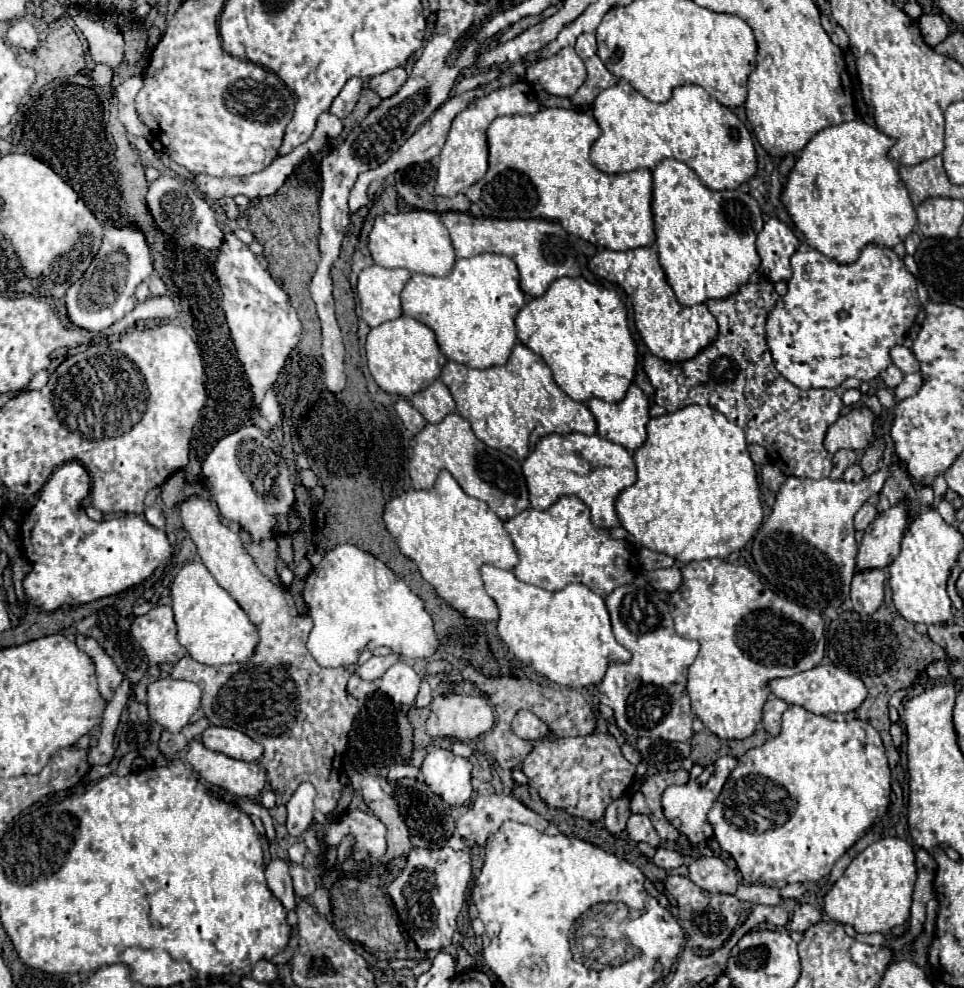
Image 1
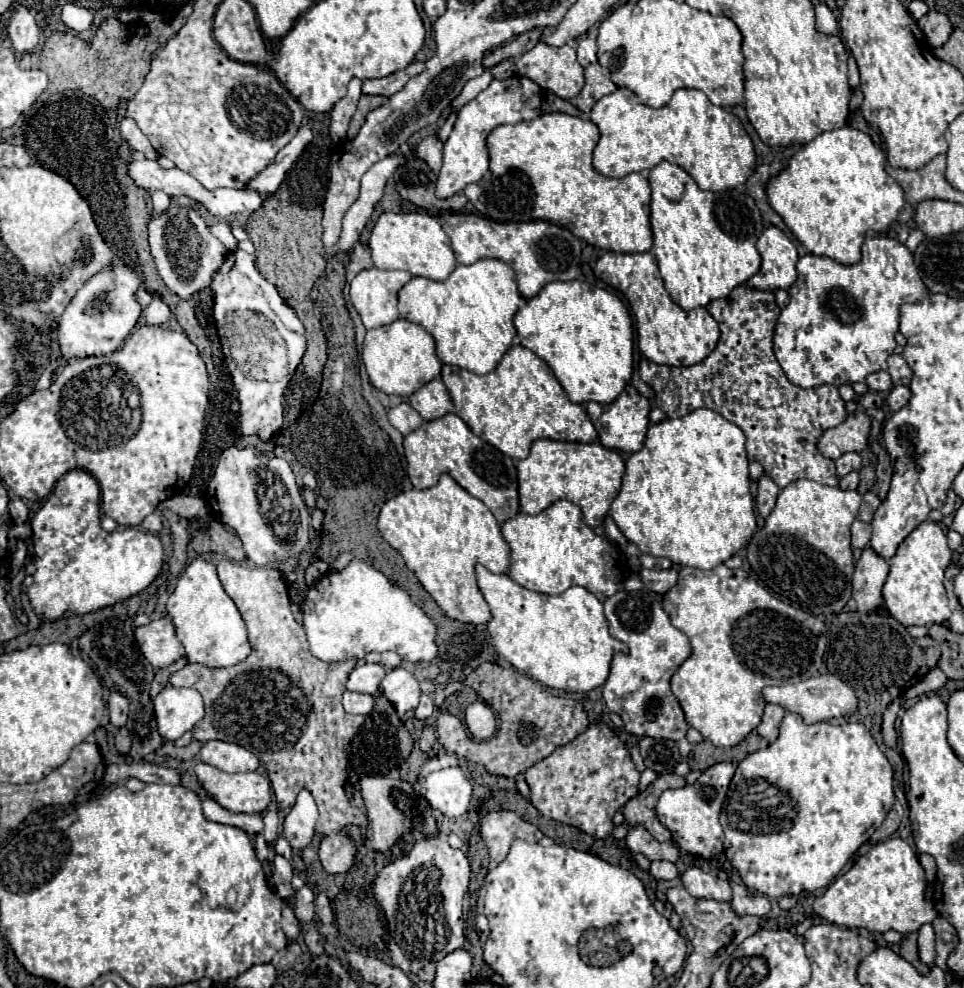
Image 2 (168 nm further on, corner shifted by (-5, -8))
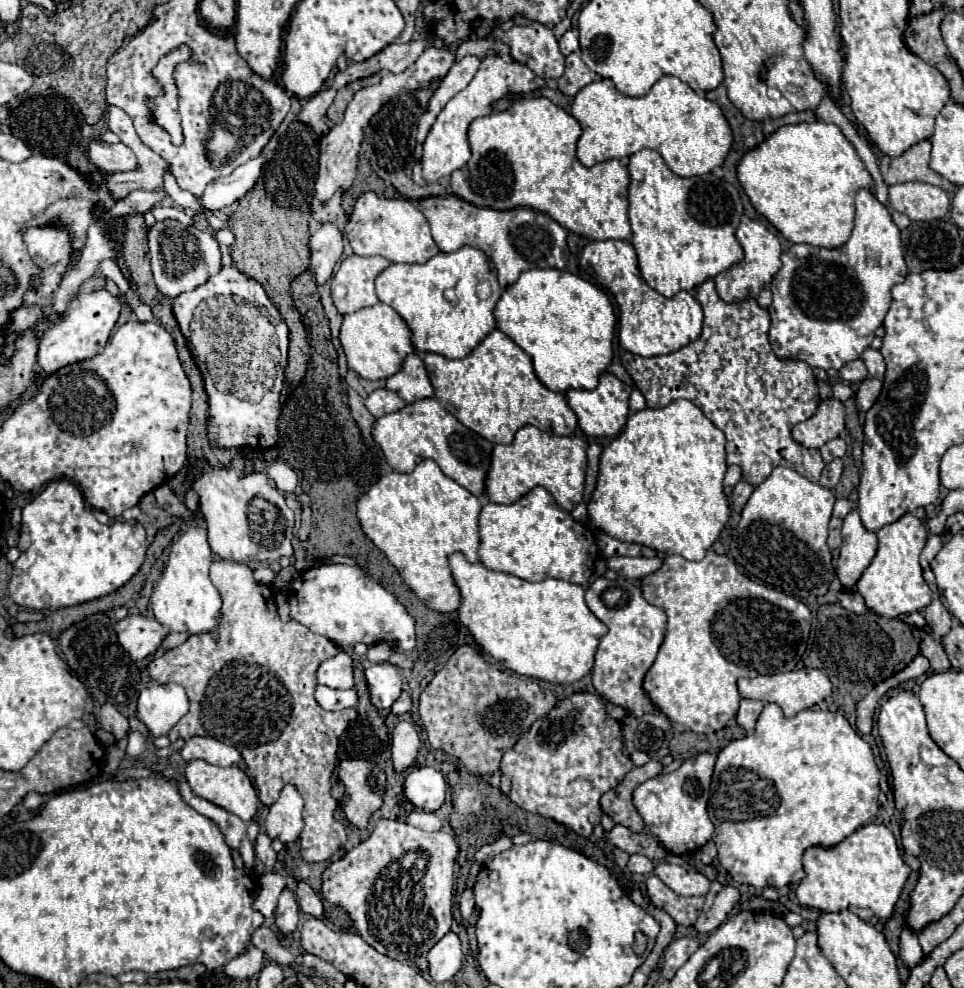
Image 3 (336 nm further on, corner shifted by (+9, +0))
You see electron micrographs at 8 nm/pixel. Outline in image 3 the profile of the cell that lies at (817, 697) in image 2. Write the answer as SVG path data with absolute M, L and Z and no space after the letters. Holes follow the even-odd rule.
M803 668L803 670L791 670L785 674L773 674L773 676L757 676L757 678L741 678L737 680L739 694L743 698L753 698L761 702L775 702L781 706L783 714L787 718L795 716L797 712L811 708L813 704L825 700L831 694L831 682L821 670L813 668Z

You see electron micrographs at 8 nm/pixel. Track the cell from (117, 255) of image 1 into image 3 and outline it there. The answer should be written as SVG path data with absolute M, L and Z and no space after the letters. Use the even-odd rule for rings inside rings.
M93 276L93 278L85 280L81 284L77 296L69 304L69 310L65 312L63 320L59 320L57 324L51 324L39 342L37 382L45 380L45 376L51 376L53 372L57 372L63 366L69 366L69 364L75 364L75 362L101 354L117 318L119 318L119 312L121 312L119 298L111 296L105 290L105 280L101 280L101 276Z

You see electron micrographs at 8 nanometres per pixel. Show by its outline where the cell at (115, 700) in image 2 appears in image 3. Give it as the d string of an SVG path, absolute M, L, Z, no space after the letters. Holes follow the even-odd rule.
M105 702L101 706L101 712L99 712L99 722L101 722L101 728L109 734L113 734L115 742L119 742L121 738L125 738L129 734L129 720L115 710L113 704Z

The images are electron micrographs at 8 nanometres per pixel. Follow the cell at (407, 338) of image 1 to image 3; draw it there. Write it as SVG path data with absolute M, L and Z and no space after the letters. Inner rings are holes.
M383 302L345 314L339 330L339 340L347 356L347 366L355 370L361 378L369 380L389 378L391 374L399 372L403 358L415 350L411 344L411 330L403 322L403 318Z

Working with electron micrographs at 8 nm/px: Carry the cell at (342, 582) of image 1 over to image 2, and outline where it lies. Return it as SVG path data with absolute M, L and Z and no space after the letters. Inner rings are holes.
M353 558L343 570L323 574L307 592L303 602L303 624L309 650L315 658L333 664L349 658L363 660L369 652L393 650L405 662L433 662L437 658L437 628L429 616L409 598L409 594L391 584L371 564Z

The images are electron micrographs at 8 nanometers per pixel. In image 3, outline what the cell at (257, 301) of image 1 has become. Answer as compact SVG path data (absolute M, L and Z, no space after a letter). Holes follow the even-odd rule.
M223 266L207 284L177 296L173 316L205 382L209 444L217 448L275 446L289 330L263 286L235 266Z

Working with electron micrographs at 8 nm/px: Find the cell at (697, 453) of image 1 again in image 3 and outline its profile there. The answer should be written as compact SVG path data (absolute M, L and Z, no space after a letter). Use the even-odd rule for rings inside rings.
M675 400L669 406L659 408L659 410L645 408L641 412L633 412L629 416L625 428L619 432L619 436L615 436L615 440L599 456L597 484L595 484L595 490L593 490L591 500L587 504L589 522L593 526L597 526L599 530L607 532L609 536L617 538L617 540L635 542L635 544L641 544L641 546L649 546L649 548L653 548L657 552L663 552L667 556L669 554L679 554L679 556L683 556L687 560L703 560L705 552L719 538L723 526L729 520L729 504L727 504L727 498L723 494L723 476L725 476L725 470L727 470L727 462L725 462L725 436L723 436L723 432L719 428L713 426L713 422L709 418L705 418L705 414L693 402L689 402L689 400Z

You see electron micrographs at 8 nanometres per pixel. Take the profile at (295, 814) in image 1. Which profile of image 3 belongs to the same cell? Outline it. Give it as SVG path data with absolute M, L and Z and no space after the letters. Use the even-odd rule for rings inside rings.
M287 784L281 790L279 800L269 808L269 814L265 818L265 830L271 838L281 840L283 844L295 842L303 830L303 798L301 794Z

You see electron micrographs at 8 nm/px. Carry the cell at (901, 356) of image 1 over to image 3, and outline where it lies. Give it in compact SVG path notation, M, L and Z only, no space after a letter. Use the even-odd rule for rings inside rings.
M867 348L863 352L863 362L865 362L871 378L879 378L879 380L883 378L883 374L885 374L885 360L883 360L883 356L881 356L879 350Z

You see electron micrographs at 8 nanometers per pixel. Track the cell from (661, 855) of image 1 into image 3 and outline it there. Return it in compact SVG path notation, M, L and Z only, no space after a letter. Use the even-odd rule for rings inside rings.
M633 854L631 858L629 858L629 862L627 862L627 868L631 870L631 872L637 872L637 874L645 874L645 876L649 876L651 872L653 872L653 862L647 858L647 856L641 856L641 854Z

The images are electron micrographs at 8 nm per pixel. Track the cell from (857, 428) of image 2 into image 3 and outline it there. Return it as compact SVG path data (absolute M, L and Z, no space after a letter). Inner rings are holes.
M835 398L821 400L815 414L793 426L793 440L805 448L821 448L845 430L845 406Z

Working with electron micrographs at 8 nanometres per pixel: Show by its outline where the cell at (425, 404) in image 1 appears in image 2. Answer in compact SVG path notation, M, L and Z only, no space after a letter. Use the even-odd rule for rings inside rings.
M441 378L431 380L421 390L411 394L411 406L423 416L423 420L437 420L439 416L453 412L451 396Z

